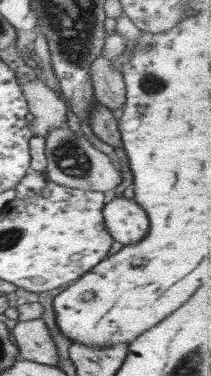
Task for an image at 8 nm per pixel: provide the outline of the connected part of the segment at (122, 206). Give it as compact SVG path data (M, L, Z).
M122 194L120 197L108 195L106 200L108 203L101 211L112 240L122 245L142 240L148 232L148 220L140 206L133 199L124 199Z

